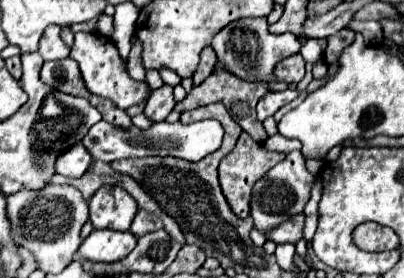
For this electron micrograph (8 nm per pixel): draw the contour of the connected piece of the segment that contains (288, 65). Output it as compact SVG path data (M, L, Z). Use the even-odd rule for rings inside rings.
M302 54L288 56L284 62L276 64L274 72L276 72L278 80L282 80L286 84L292 84L292 82L298 84L304 78L304 58L302 58Z

